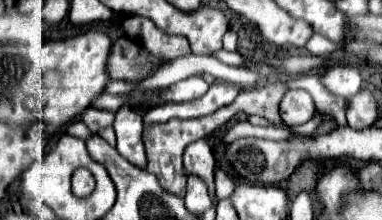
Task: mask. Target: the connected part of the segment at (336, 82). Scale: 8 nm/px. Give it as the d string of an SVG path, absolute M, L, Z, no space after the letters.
M337 65L327 69L321 81L333 95L339 95L345 99L351 99L361 89L361 73L357 67L351 67L351 65Z

